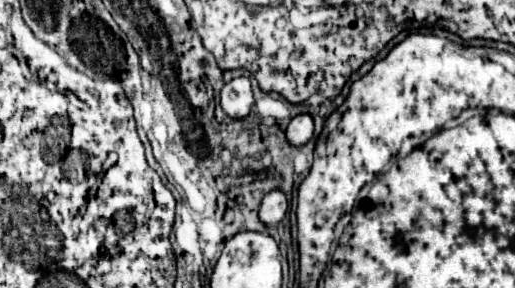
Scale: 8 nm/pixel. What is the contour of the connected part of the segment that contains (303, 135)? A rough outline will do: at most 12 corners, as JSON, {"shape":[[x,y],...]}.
{"shape":[[295,115],[287,141],[299,147],[313,137],[313,117]]}

